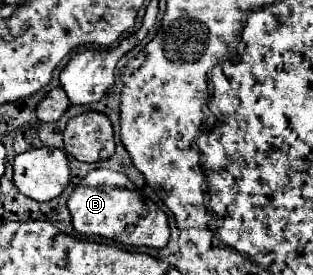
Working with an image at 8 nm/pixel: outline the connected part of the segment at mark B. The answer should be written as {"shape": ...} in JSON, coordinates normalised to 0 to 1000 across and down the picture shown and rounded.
{"shape":[[[339,611],[294,618],[262,647],[262,662],[217,720],[217,764],[230,785],[236,836],[275,858],[364,873],[396,895],[524,902],[543,865],[530,778],[492,735],[466,735],[435,691],[383,684],[371,669],[415,669],[415,655],[396,633]]]}

